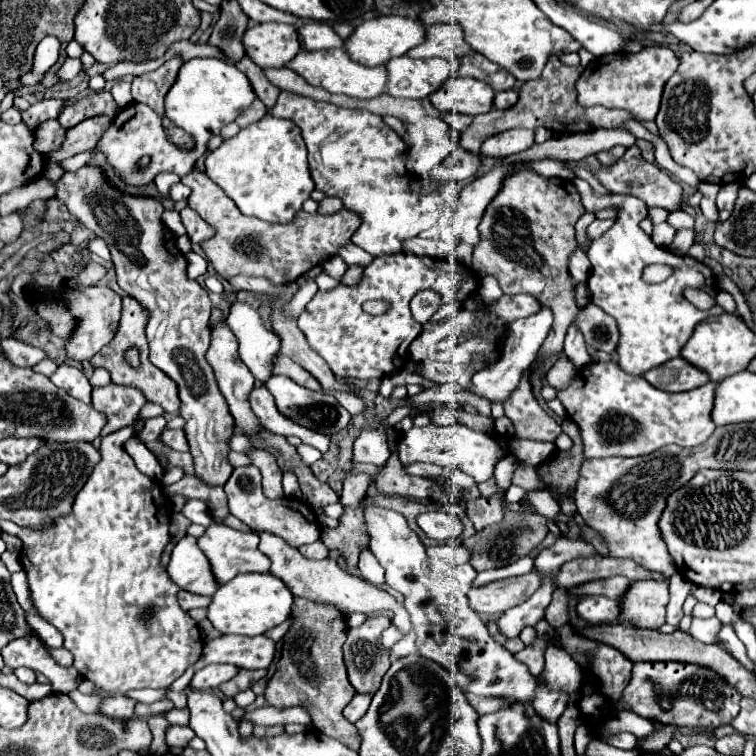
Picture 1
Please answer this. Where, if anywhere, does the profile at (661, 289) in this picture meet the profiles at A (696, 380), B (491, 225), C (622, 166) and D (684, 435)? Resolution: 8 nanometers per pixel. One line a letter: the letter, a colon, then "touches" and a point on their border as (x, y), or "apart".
A: touches (662, 364)
B: touches (579, 195)
C: touches (633, 196)
D: touches (625, 370)

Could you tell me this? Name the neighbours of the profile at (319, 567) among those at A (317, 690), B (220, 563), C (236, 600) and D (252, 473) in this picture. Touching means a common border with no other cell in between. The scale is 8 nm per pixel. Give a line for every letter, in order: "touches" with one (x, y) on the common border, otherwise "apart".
A: touches (322, 602)
B: touches (263, 552)
C: touches (283, 582)
D: touches (279, 536)

